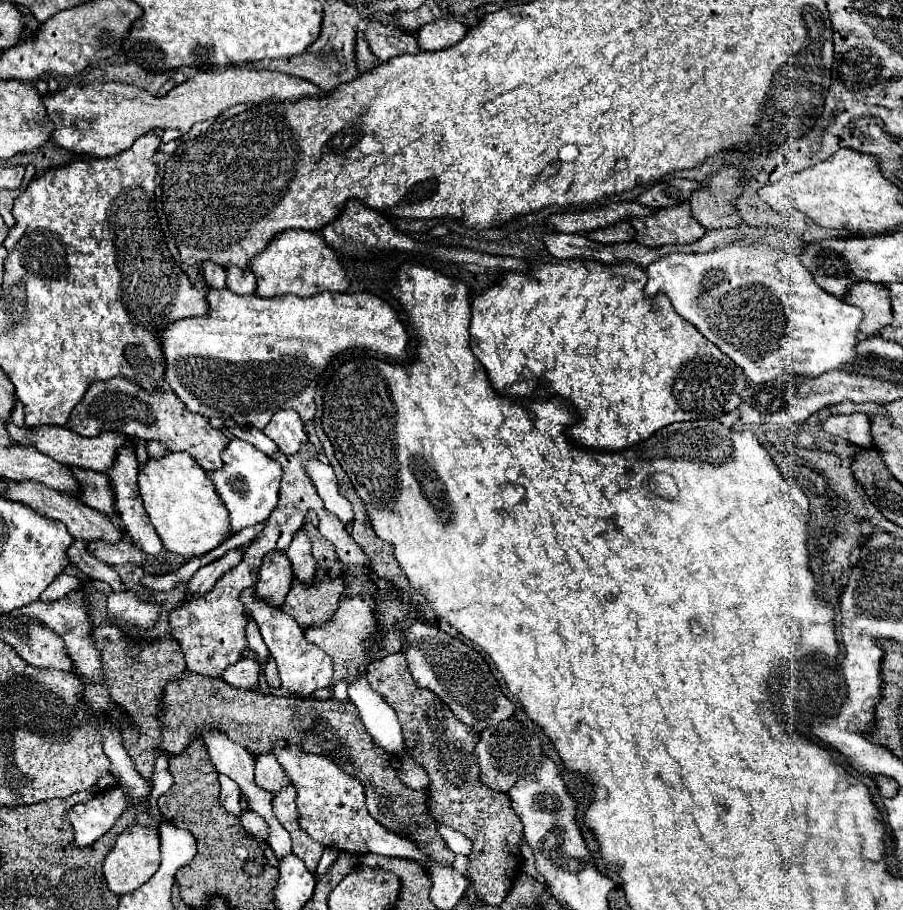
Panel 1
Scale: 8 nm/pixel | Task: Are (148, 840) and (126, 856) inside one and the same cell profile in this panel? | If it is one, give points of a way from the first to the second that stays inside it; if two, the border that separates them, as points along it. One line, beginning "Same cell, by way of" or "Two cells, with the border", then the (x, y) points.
Same cell, by way of (140, 853)

